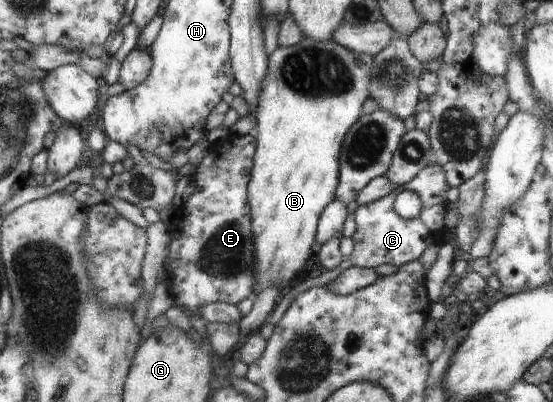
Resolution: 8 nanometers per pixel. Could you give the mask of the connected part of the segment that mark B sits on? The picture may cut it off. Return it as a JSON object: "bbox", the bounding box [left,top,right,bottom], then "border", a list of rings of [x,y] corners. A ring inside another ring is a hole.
{"bbox":[249,37,374,294],"border":[[[304,37],[296,45],[280,46],[269,54],[270,70],[267,73],[263,84],[261,85],[261,96],[257,105],[256,127],[253,131],[254,138],[257,140],[257,149],[253,162],[254,182],[250,182],[249,198],[254,198],[254,230],[258,230],[258,266],[262,266],[262,270],[258,270],[257,288],[255,294],[262,289],[271,286],[272,283],[280,285],[281,288],[289,286],[290,280],[296,276],[296,272],[304,266],[304,262],[308,260],[308,256],[312,254],[312,244],[314,244],[314,234],[316,234],[316,224],[320,224],[318,218],[320,212],[324,212],[326,208],[337,197],[339,188],[340,162],[339,155],[341,147],[348,130],[360,119],[362,114],[362,104],[368,98],[368,86],[371,86],[373,78],[371,70],[374,62],[374,56],[365,53],[356,53],[347,50],[339,43],[333,40],[317,41],[309,37]]]}

